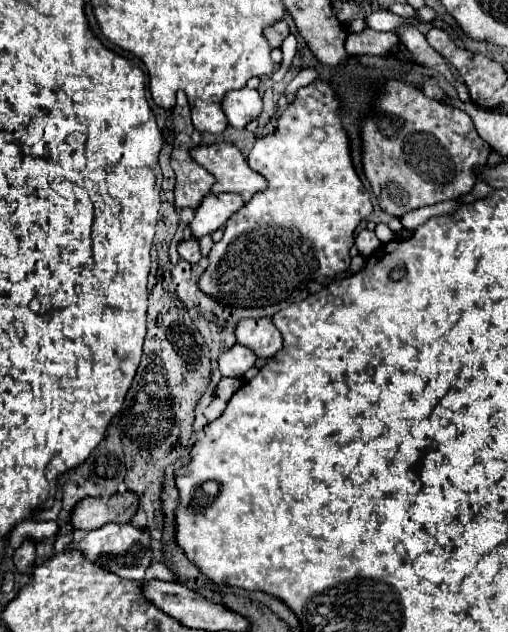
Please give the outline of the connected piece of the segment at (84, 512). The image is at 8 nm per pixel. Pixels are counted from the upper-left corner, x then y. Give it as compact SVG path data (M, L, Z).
M132 492L112 494L108 498L84 498L72 510L70 522L76 530L94 530L108 522L128 524L138 510L138 496Z

